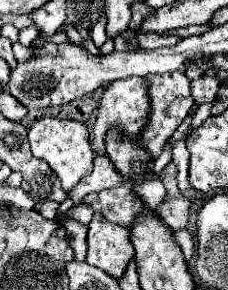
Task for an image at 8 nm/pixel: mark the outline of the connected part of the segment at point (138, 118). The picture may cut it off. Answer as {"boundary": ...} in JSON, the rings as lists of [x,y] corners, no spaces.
{"boundary":[[[129,77],[129,79],[113,81],[101,97],[99,117],[93,125],[93,149],[95,149],[95,153],[105,152],[105,139],[103,137],[111,125],[117,125],[119,129],[123,129],[123,133],[133,135],[137,139],[149,121],[149,111],[151,111],[151,107],[149,107],[149,81],[145,81],[143,77]]]}

